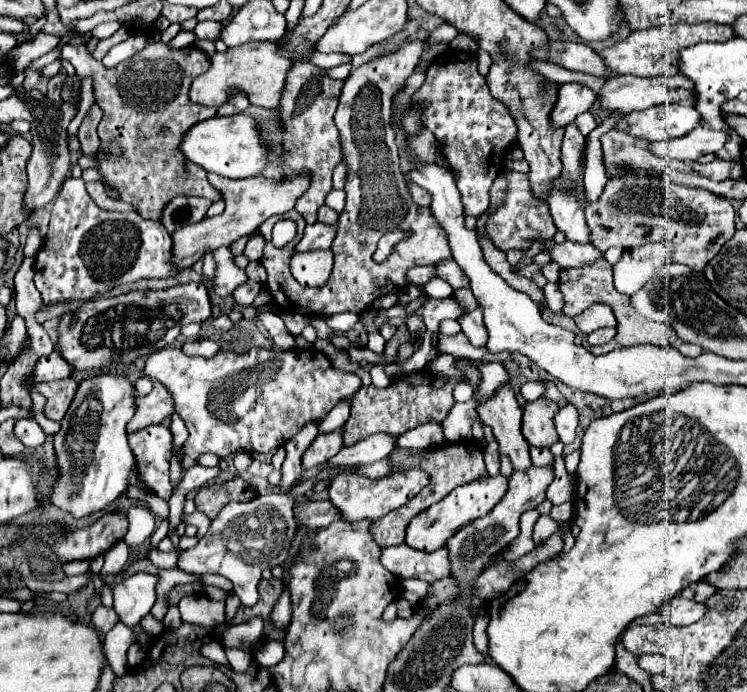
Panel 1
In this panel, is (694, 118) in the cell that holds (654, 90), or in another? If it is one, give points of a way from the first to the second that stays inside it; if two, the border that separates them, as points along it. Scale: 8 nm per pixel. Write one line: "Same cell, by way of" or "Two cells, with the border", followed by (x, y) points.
Two cells, with the border (622, 115), (628, 114), (629, 112), (649, 109), (654, 105), (681, 102), (694, 104)

